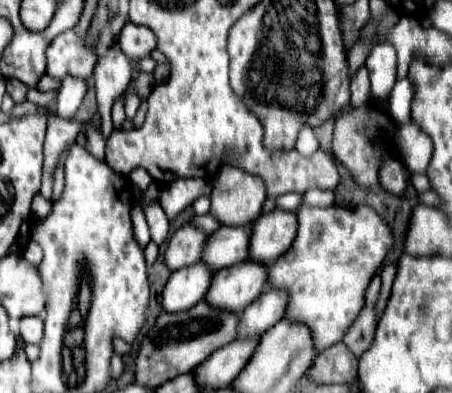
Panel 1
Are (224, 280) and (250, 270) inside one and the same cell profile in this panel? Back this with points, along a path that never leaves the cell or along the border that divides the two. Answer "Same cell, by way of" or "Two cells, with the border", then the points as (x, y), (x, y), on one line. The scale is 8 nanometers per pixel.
Same cell, by way of (223, 284)

